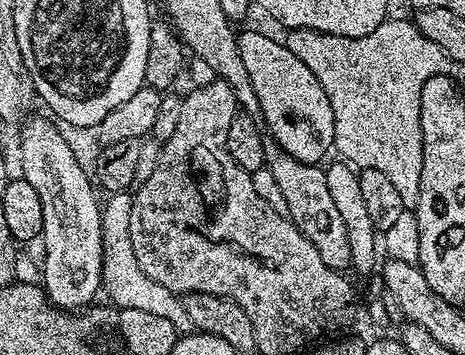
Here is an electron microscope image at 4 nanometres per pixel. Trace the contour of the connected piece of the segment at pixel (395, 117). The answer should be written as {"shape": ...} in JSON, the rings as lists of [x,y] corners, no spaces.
{"shape":[[[388,18],[383,21],[381,26],[377,26],[377,30],[373,30],[373,34],[365,34],[361,38],[334,36],[333,34],[318,32],[312,28],[293,28],[286,35],[282,37],[283,45],[289,50],[293,50],[293,54],[297,54],[297,58],[301,58],[301,62],[305,62],[305,66],[309,66],[309,70],[313,70],[313,75],[317,78],[317,82],[321,82],[321,86],[333,106],[333,122],[335,123],[334,151],[336,153],[339,151],[340,154],[338,155],[347,164],[354,166],[356,169],[381,170],[381,174],[385,174],[385,178],[389,178],[389,182],[393,182],[393,187],[397,190],[397,194],[401,194],[401,202],[404,209],[414,210],[421,198],[421,162],[423,161],[421,86],[425,86],[425,82],[429,82],[429,78],[444,75],[448,71],[449,61],[446,54],[441,50],[441,46],[437,46],[437,42],[429,42],[429,38],[425,38],[425,34],[421,34],[421,30],[410,19],[394,20],[394,18]]]}

